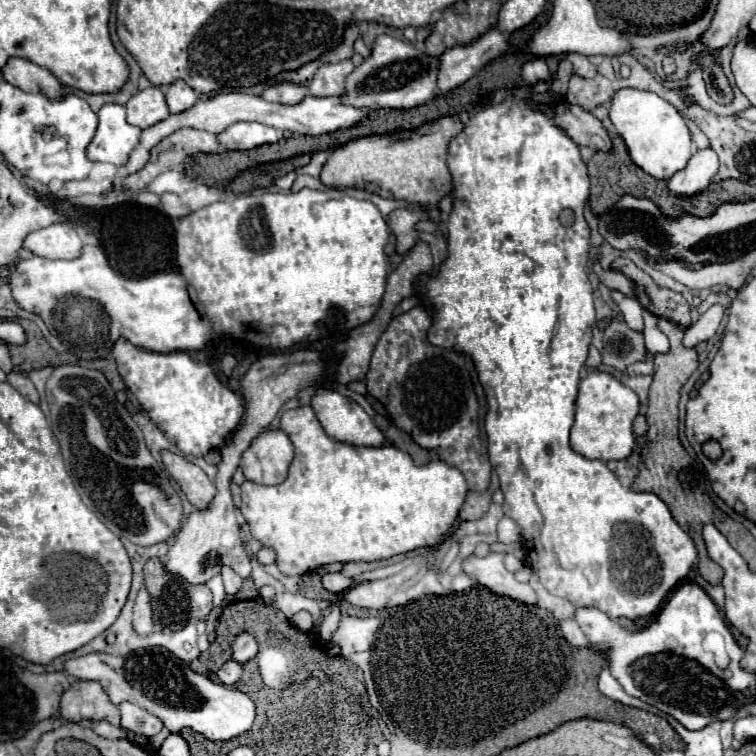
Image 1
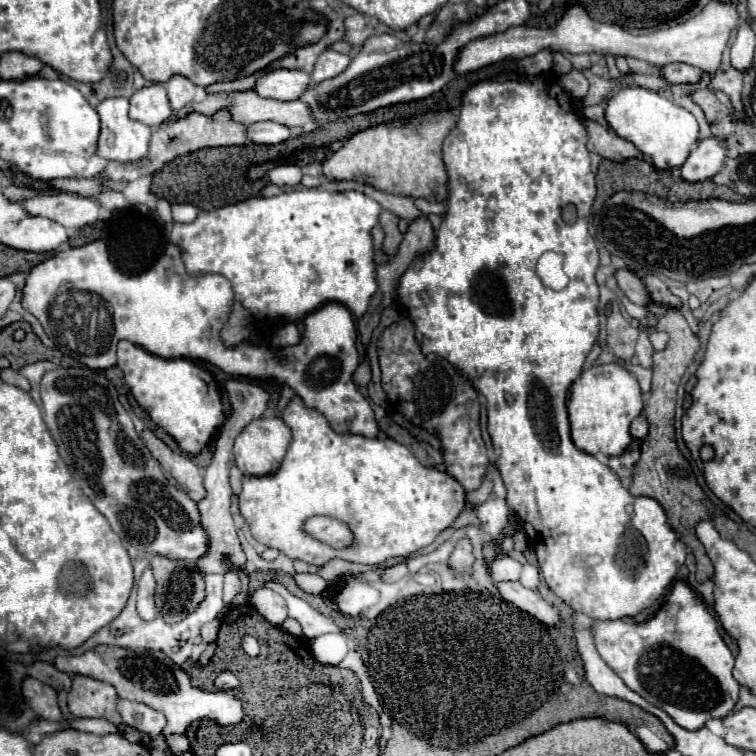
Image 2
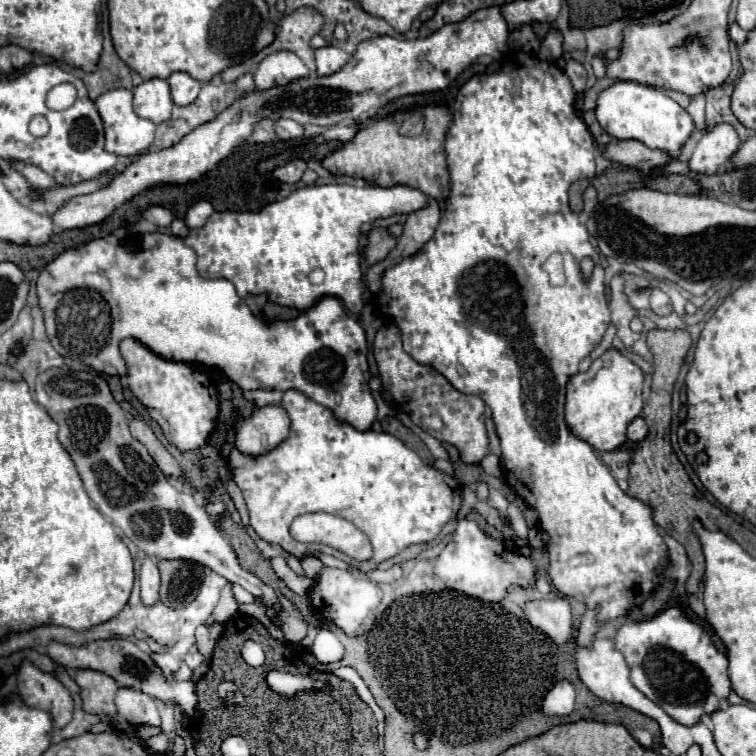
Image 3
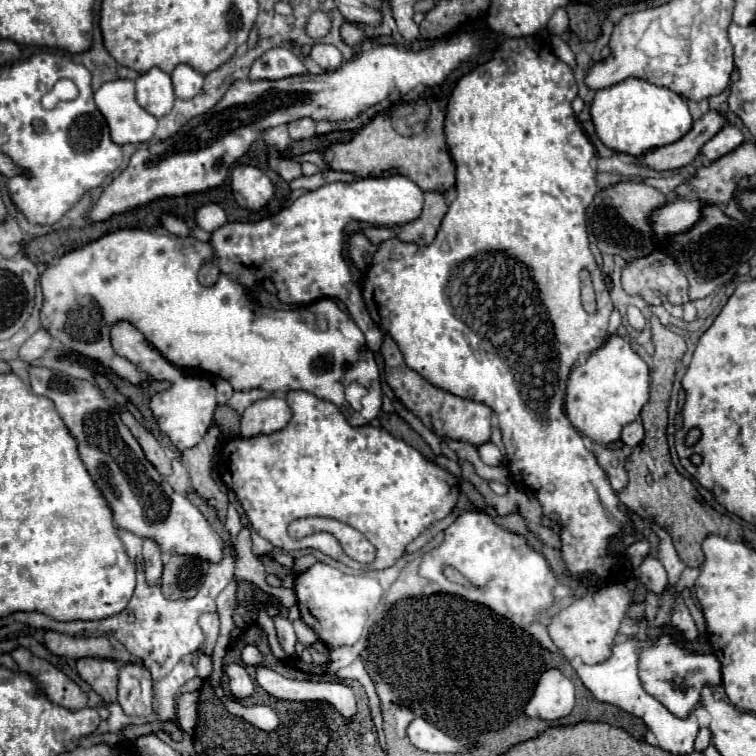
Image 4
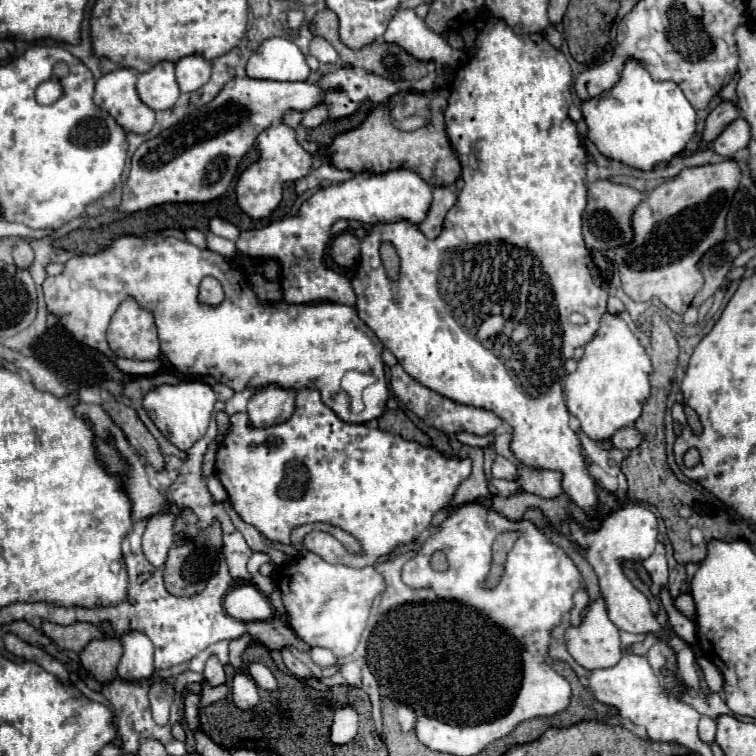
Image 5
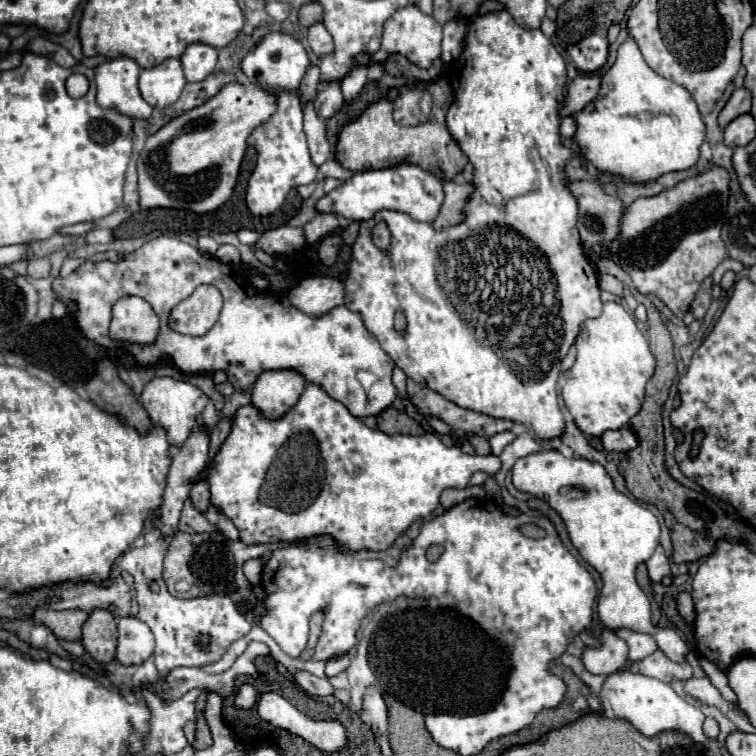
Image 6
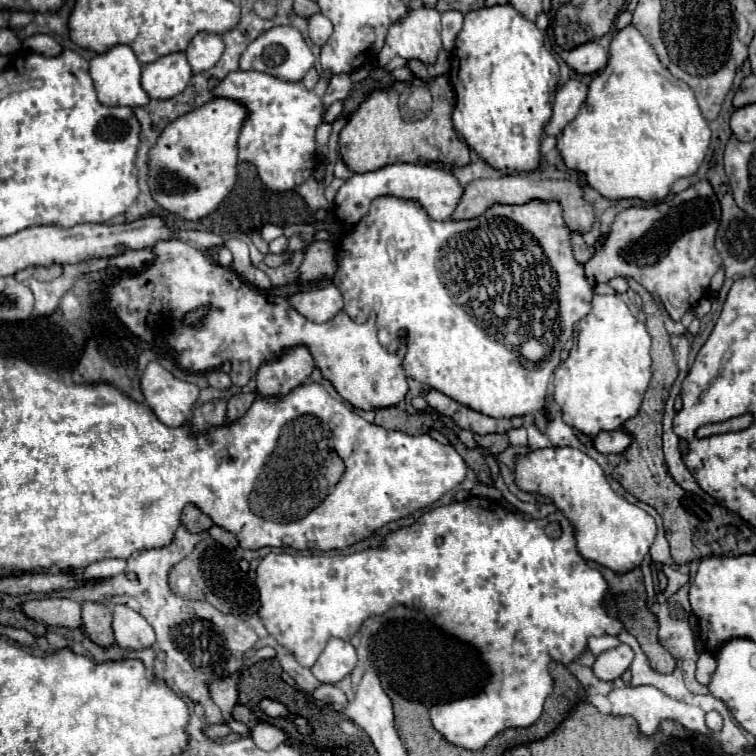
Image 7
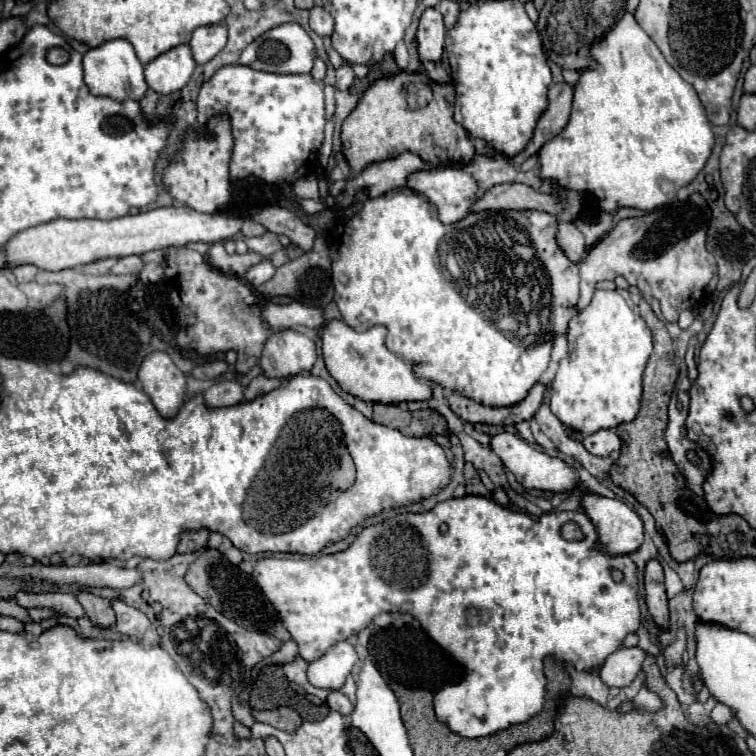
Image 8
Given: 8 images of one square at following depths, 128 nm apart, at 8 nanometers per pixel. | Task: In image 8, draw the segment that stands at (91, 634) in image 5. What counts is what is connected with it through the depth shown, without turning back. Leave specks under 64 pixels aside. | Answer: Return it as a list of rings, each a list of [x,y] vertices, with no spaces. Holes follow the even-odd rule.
[[[18,592],[16,602],[22,608],[48,608],[70,618],[82,618],[84,610],[72,594],[26,594]]]

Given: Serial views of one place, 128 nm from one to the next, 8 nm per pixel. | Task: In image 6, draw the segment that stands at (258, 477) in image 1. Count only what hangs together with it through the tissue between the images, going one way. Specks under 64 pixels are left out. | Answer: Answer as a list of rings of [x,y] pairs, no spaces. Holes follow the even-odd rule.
[[[294,370],[262,372],[252,386],[252,406],[264,418],[282,418],[298,402],[304,386],[304,378]]]

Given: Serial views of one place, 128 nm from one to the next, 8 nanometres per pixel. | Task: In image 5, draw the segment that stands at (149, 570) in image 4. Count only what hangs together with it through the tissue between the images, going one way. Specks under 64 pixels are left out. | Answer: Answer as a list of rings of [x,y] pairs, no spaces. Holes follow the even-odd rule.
[[[164,512],[148,520],[142,538],[142,550],[148,562],[156,568],[164,566],[168,550],[174,546],[174,520],[176,516],[172,512]]]

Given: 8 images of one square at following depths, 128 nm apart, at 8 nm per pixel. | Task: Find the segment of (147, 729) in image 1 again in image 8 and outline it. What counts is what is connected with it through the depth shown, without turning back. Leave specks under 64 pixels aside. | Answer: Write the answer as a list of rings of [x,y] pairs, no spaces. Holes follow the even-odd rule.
[[[114,600],[112,608],[116,612],[116,630],[122,636],[128,636],[132,640],[142,640],[146,630],[150,628],[150,620],[144,612],[124,604],[122,600]]]

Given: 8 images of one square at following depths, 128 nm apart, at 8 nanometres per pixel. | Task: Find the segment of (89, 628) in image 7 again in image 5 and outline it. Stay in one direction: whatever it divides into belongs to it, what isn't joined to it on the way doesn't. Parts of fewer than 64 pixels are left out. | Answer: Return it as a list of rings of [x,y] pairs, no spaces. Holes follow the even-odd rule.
[[[102,624],[104,632],[108,634],[106,640],[92,640],[82,652],[80,652],[80,664],[86,668],[90,676],[94,676],[98,682],[112,682],[116,680],[116,666],[122,658],[122,644],[118,638],[110,636],[112,630],[108,624]]]

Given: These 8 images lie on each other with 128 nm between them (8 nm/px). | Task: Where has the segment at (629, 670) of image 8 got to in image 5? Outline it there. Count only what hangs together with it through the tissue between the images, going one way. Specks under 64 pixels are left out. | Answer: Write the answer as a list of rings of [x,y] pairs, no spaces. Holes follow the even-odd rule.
[[[596,598],[590,602],[586,616],[580,620],[578,626],[568,626],[564,632],[564,640],[566,640],[566,650],[568,654],[586,670],[596,670],[596,668],[610,668],[614,666],[620,656],[622,656],[622,644],[620,644],[620,636],[618,636],[618,628],[610,622],[608,612],[606,612],[606,602],[604,598]]]

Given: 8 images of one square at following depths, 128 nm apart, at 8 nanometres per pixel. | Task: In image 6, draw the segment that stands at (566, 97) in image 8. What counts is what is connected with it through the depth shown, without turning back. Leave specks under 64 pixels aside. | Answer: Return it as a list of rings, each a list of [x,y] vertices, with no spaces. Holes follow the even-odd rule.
[[[586,76],[586,78],[574,78],[568,86],[568,98],[566,98],[566,106],[562,106],[562,116],[568,114],[576,114],[578,110],[582,110],[588,102],[592,102],[596,98],[600,90],[600,76]]]

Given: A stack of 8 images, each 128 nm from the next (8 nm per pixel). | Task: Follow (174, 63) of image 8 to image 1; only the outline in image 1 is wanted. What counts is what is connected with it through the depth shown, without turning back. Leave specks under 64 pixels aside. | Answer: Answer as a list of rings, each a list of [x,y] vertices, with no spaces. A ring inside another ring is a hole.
[[[150,86],[150,88],[134,94],[128,100],[126,108],[128,108],[128,122],[142,130],[148,126],[154,126],[156,122],[170,116],[164,94],[156,86]]]

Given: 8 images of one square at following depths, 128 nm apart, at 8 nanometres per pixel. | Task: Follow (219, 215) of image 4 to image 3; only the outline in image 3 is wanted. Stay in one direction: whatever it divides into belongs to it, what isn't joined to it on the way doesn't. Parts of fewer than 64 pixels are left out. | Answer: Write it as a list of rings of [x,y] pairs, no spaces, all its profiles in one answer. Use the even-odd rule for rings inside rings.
[[[198,202],[186,212],[184,222],[188,228],[200,228],[200,226],[204,226],[204,222],[210,218],[212,212],[214,212],[214,208],[210,202]]]

